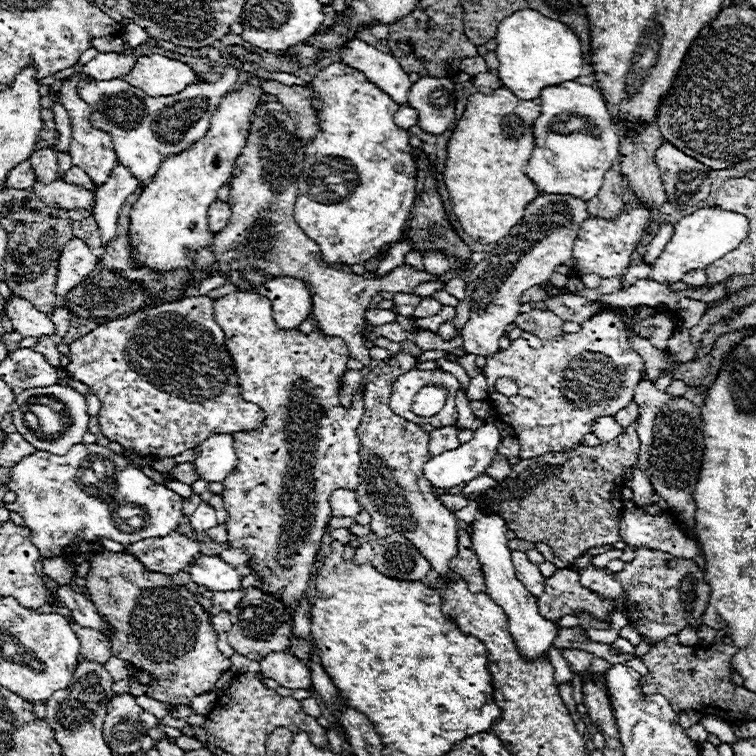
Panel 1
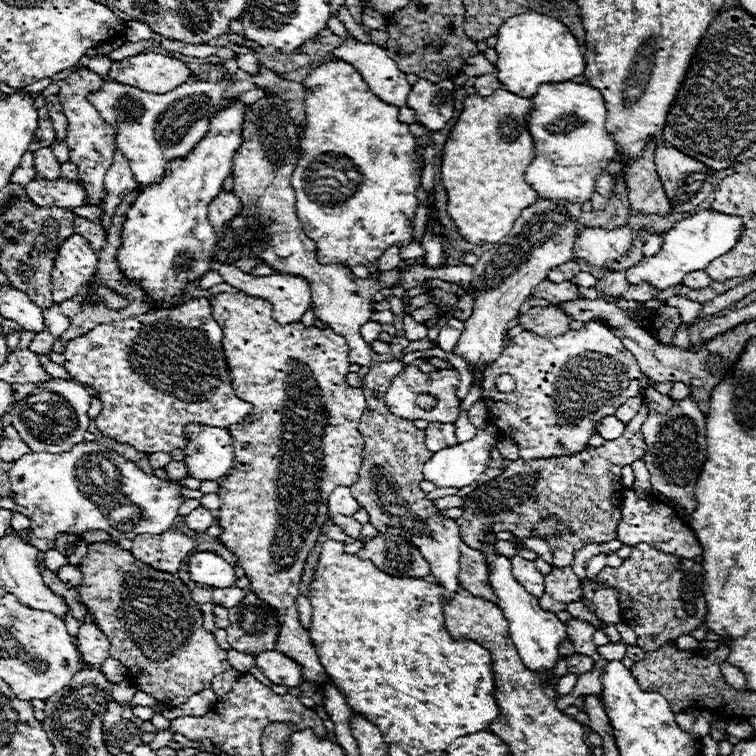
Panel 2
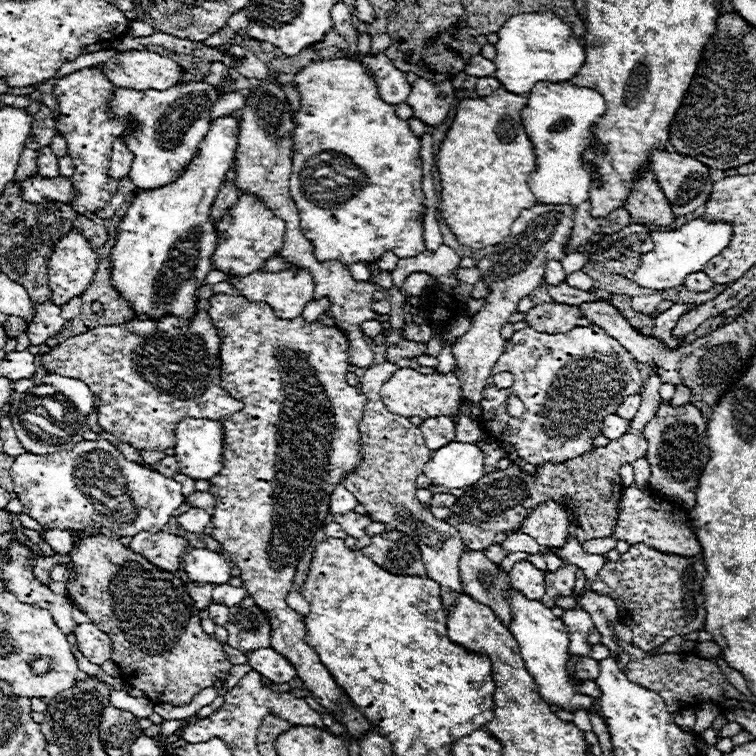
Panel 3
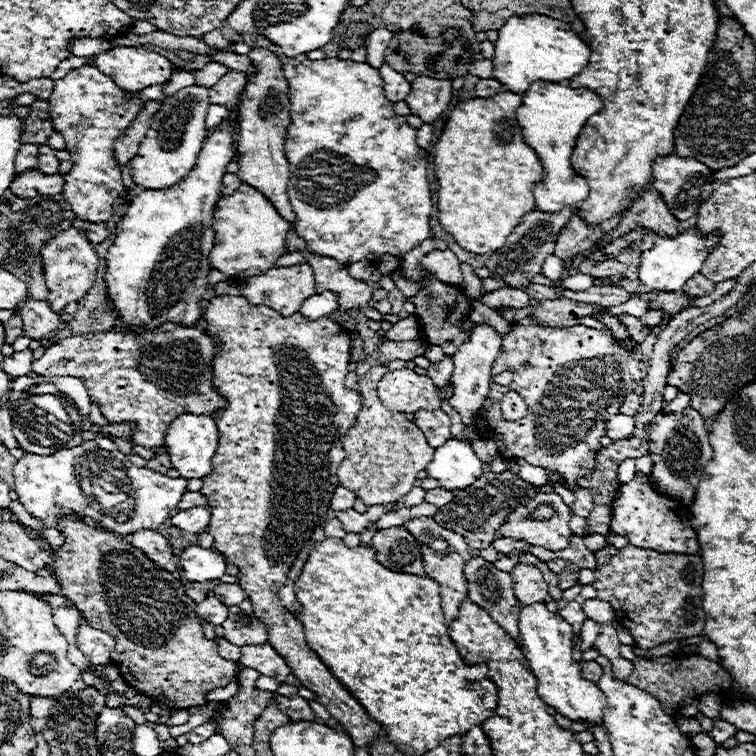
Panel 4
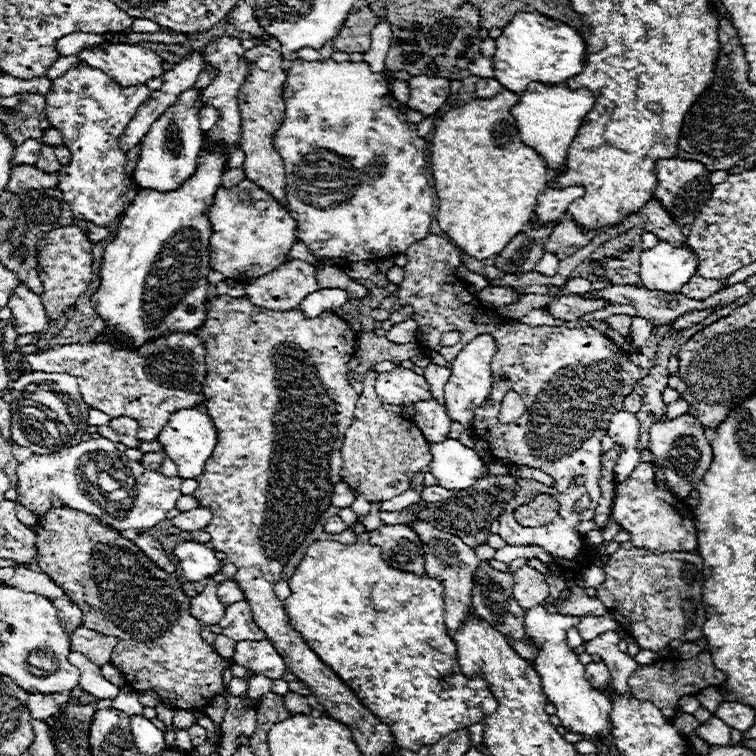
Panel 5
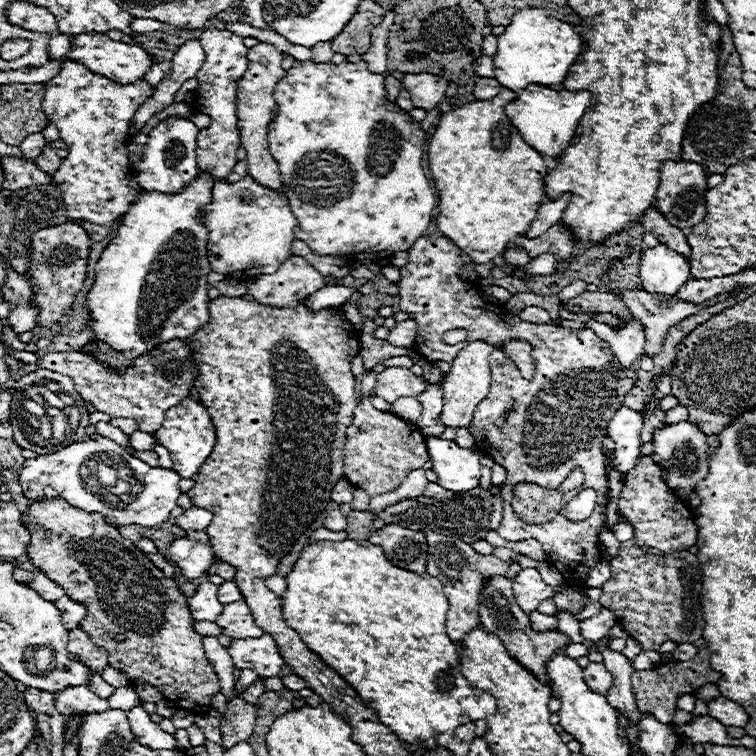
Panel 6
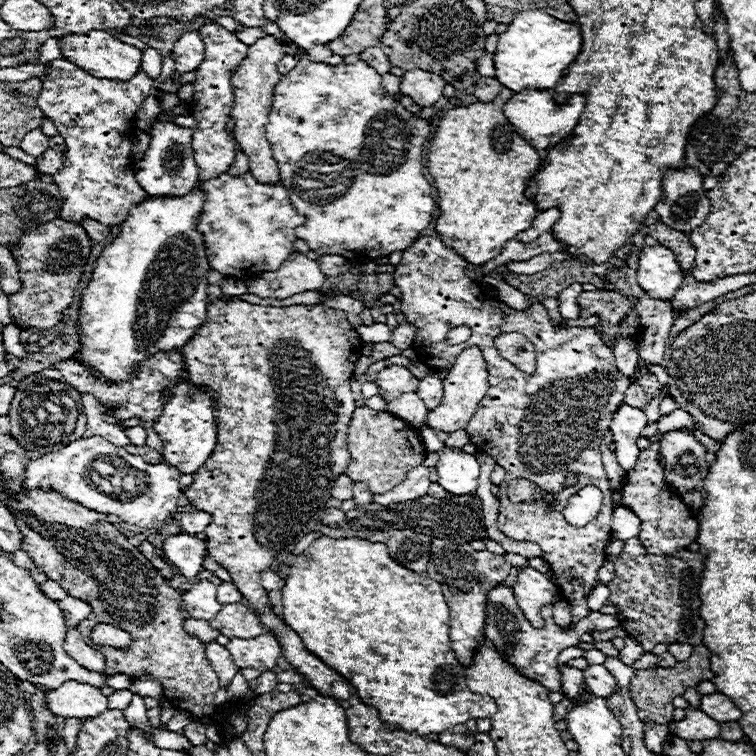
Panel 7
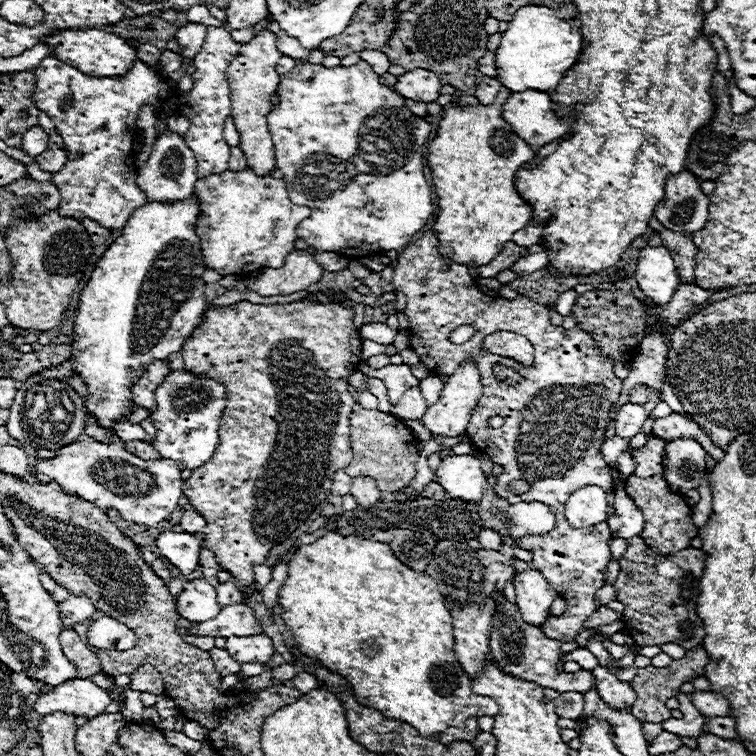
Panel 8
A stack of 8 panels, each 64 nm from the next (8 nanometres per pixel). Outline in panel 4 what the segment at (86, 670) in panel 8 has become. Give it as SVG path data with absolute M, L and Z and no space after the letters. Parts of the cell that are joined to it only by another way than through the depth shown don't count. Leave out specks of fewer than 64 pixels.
M80 624L78 632L76 632L76 646L78 650L88 658L88 662L92 664L108 664L110 662L110 654L114 650L114 640L112 636L108 636L102 630L96 630L88 624Z

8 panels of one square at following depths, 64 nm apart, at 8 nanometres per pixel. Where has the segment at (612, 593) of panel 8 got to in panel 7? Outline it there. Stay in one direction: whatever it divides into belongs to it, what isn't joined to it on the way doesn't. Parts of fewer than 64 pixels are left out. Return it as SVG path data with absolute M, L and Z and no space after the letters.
M601 584L595 587L588 597L590 611L599 611L606 604L608 596L610 596L610 590L606 585Z

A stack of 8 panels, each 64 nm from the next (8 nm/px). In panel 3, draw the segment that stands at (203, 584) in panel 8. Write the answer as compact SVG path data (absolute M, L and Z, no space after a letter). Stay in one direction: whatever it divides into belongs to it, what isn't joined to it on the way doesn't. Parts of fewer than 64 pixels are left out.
M210 604L208 606L208 612L210 612L210 618L214 620L216 626L226 626L228 624L228 608L224 604Z

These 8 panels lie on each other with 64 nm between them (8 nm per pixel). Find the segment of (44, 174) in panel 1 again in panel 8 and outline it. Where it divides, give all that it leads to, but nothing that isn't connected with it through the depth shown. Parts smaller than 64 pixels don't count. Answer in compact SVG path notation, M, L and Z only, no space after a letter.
M46 150L46 152L42 152L38 158L36 158L36 162L40 164L40 170L44 170L44 172L58 172L58 170L62 170L64 168L64 164L66 164L66 152L64 150Z

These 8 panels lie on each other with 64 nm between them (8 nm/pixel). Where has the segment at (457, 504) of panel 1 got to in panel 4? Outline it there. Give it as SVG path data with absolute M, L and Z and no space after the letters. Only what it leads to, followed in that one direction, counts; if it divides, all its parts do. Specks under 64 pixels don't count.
M438 488L438 490L428 490L428 492L426 492L426 502L434 504L434 506L444 506L444 504L448 504L452 498L454 498L452 492L440 490L440 488Z

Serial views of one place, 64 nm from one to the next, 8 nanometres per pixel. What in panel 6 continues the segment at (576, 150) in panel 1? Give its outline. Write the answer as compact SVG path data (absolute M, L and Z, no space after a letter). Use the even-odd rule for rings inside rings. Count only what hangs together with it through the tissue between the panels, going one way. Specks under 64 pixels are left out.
M530 84L528 88L524 88L524 92L518 92L518 98L512 104L508 104L506 116L512 120L512 124L516 124L518 132L526 144L536 148L540 154L546 154L546 156L558 160L560 154L568 148L570 140L574 138L580 118L584 116L584 112L590 106L590 98L592 96L588 90L570 92L564 88L552 90L548 86ZM564 192L560 198L544 202L544 204L538 208L536 220L532 220L530 230L526 232L526 236L528 236L528 238L536 238L536 236L544 234L550 226L558 224L558 222L562 220L562 214L564 214L570 198L572 198L572 192Z

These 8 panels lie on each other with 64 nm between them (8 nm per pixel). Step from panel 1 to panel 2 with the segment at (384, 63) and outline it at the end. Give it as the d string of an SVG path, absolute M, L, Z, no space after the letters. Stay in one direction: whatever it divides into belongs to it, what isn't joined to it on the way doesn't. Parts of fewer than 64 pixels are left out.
M342 22L341 25L327 25L327 28L344 40L344 44L332 52L336 58L340 58L340 60L352 64L352 66L364 76L364 80L370 84L370 88L372 88L382 100L386 100L386 102L390 102L390 104L396 104L396 106L404 106L404 104L406 104L406 96L408 96L408 92L410 92L410 84L408 84L408 80L406 80L406 74L404 74L402 70L398 70L398 64L386 54L384 48L374 46L374 44L362 44L362 42L350 38Z

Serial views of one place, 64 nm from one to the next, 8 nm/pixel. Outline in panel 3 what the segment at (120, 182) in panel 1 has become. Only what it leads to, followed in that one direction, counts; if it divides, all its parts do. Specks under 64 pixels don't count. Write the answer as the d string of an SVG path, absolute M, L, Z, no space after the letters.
M118 138L114 142L114 150L112 150L112 162L110 162L110 170L108 176L114 180L122 180L124 176L130 174L130 164L132 164L132 154L128 152L128 148L124 146L122 138Z

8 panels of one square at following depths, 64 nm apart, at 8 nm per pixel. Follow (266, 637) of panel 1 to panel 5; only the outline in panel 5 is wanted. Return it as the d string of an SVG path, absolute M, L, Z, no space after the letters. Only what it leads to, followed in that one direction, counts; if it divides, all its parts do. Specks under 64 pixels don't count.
M246 600L230 604L226 608L226 616L220 620L220 626L222 626L222 634L236 640L236 642L266 638L266 634L254 624L252 610Z

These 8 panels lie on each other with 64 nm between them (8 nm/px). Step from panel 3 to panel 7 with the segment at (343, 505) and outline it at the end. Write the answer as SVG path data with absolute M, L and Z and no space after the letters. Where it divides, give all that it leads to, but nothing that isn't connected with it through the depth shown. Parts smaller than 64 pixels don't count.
M338 476L336 478L336 484L334 484L334 488L330 490L332 492L332 498L336 498L336 500L350 500L352 498L352 486L354 486L354 482L352 480L348 480L348 476Z

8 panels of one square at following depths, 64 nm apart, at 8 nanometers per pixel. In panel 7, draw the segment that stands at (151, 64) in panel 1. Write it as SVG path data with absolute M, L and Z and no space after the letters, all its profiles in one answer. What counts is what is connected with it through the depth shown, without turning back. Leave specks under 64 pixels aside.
M90 30L86 34L70 34L60 40L60 50L66 60L74 62L76 66L84 68L88 74L96 78L110 78L110 80L130 80L142 66L142 50L130 44L124 44L112 38L110 32L104 30Z

